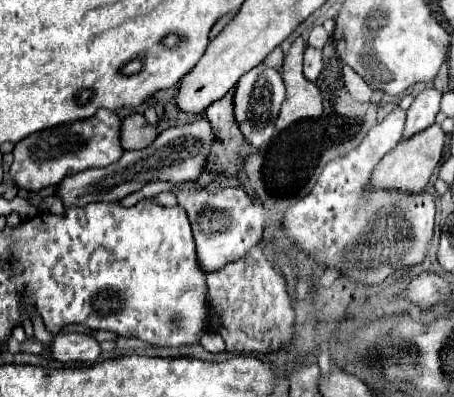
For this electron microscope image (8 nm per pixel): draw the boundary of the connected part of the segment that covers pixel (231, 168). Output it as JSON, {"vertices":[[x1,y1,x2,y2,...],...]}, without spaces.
{"vertices":[[235,88,207,106,207,120,219,136,219,142,211,150,207,170,221,170,223,174,237,174,237,170,243,170,243,160,237,156,243,136,233,114,233,96]]}

